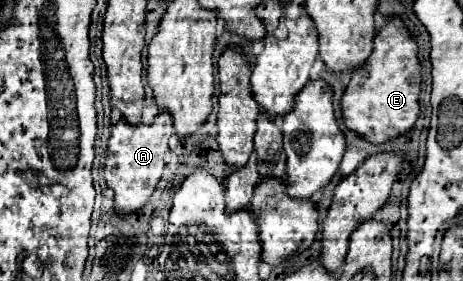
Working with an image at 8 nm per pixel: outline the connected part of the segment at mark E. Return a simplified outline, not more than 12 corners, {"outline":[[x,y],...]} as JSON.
{"outline":[[395,17],[351,73],[343,123],[373,145],[419,117],[417,43]]}

